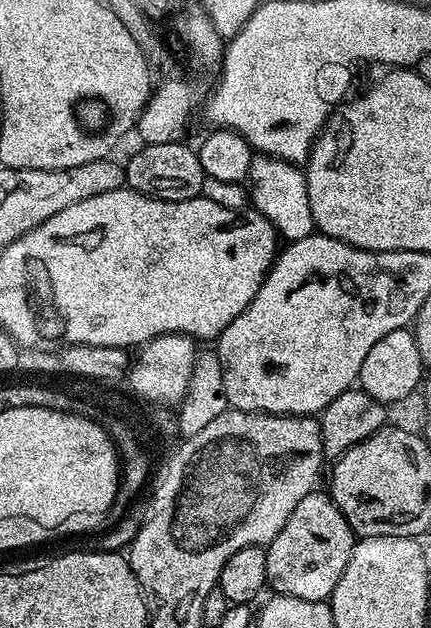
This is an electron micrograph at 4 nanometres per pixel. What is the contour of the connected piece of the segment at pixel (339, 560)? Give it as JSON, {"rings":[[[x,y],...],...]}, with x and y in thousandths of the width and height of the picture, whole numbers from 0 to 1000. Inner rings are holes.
{"rings":[[[724,782],[687,799],[659,844],[617,873],[617,928],[647,949],[763,957],[824,865],[821,846],[773,793],[754,782]]]}

